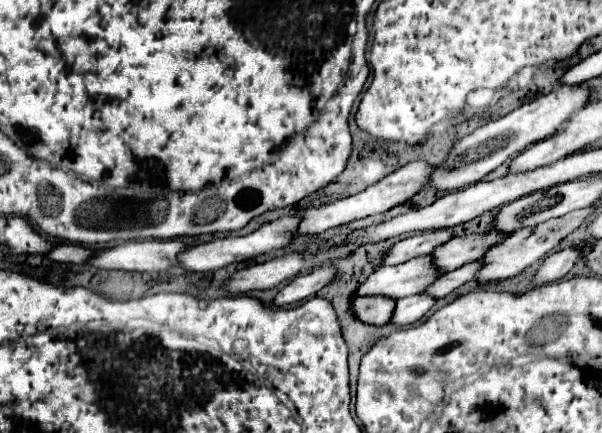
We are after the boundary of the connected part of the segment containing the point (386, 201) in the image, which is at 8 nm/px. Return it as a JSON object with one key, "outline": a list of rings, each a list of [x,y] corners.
{"outline":[[[422,160],[416,162],[408,162],[406,166],[398,168],[396,172],[392,172],[390,176],[386,176],[384,180],[372,184],[370,188],[366,188],[360,194],[330,202],[322,208],[308,208],[308,210],[298,210],[298,216],[302,216],[302,224],[298,228],[298,234],[322,234],[330,228],[338,228],[342,224],[348,224],[352,220],[358,218],[366,218],[366,216],[374,216],[374,214],[382,214],[398,204],[406,204],[414,194],[418,194],[422,188],[426,188],[430,184],[430,176],[432,176],[434,166]]]}

